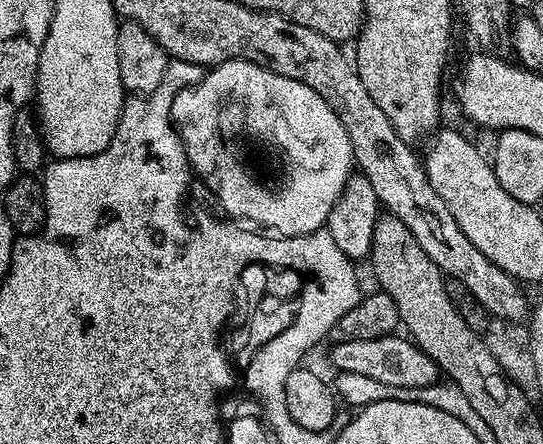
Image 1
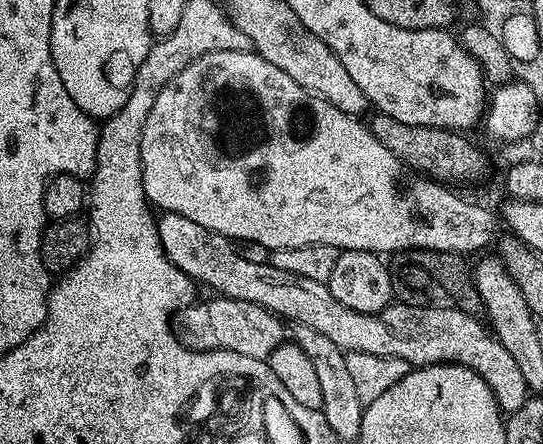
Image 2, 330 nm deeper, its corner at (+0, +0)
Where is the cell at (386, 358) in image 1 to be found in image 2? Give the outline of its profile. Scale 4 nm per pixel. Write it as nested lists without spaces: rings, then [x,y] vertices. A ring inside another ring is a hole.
[[[219,294],[213,300],[197,299],[180,309],[174,320],[174,331],[180,337],[181,344],[192,352],[217,352],[226,350],[234,354],[246,354],[246,358],[258,358],[267,361],[274,349],[285,343],[286,324],[270,310],[254,302],[235,300]]]

